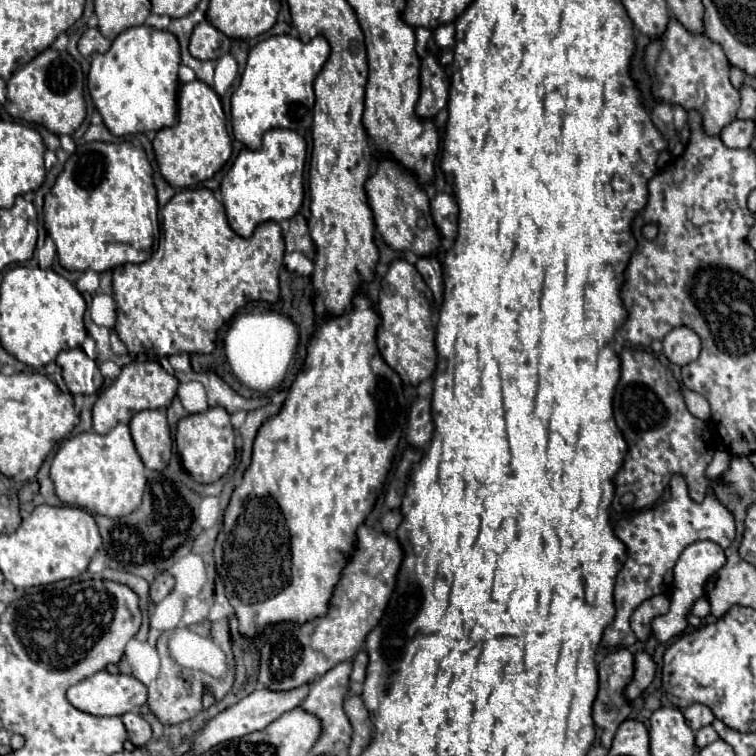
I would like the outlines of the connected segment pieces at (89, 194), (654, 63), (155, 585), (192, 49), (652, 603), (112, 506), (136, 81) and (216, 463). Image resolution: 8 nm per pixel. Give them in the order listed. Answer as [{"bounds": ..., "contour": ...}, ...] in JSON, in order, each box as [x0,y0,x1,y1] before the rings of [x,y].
[{"bounds":[45,141,159,273],"contour":[[[91,141],[91,143],[85,143],[85,145],[77,147],[77,151],[67,159],[65,169],[57,177],[53,189],[45,195],[45,229],[47,229],[47,233],[51,235],[51,239],[57,247],[59,263],[69,271],[87,271],[87,269],[91,269],[95,273],[103,273],[103,271],[115,269],[123,263],[143,263],[143,261],[147,261],[153,255],[153,245],[155,245],[155,239],[157,239],[157,229],[159,229],[157,213],[159,213],[159,205],[157,205],[157,191],[155,191],[155,185],[153,185],[153,169],[151,169],[151,165],[145,157],[145,151],[131,145],[131,143],[119,143],[117,145],[117,143]]]},{"bounds":[645,19,739,135],"contour":[[[677,19],[669,21],[663,37],[653,39],[645,49],[645,65],[653,75],[653,91],[667,103],[695,109],[703,115],[703,127],[709,135],[719,135],[739,109],[739,91],[729,81],[729,61],[723,49],[705,35],[691,35]]]},{"bounds":[151,573,175,603],"contour":[[[159,573],[159,575],[155,577],[155,581],[151,583],[151,601],[153,601],[153,603],[163,601],[163,599],[171,593],[173,583],[175,583],[175,581],[173,581],[171,575],[163,575],[163,573]]]},{"bounds":[189,21,231,59],"contour":[[[201,21],[189,39],[189,53],[195,59],[219,59],[229,53],[231,39],[215,29],[209,21]]]},{"bounds":[631,595,669,641],"contour":[[[661,595],[661,597],[651,597],[649,601],[643,601],[633,617],[631,617],[631,629],[635,631],[639,641],[647,641],[651,637],[651,621],[659,615],[665,615],[669,611],[669,597]]]},{"bounds":[51,423,147,517],"contour":[[[125,423],[115,425],[105,435],[89,431],[63,441],[51,463],[51,481],[63,503],[107,517],[123,517],[133,513],[141,505],[147,483],[145,465]]]},{"bounds":[87,25,179,135],"contour":[[[137,25],[125,29],[107,53],[95,53],[87,77],[91,101],[113,135],[147,133],[177,123],[179,45],[173,33]]]},{"bounds":[175,407,235,483],"contour":[[[211,407],[205,413],[187,415],[179,421],[177,433],[175,433],[177,453],[181,457],[181,463],[185,471],[191,475],[197,483],[213,483],[219,477],[223,477],[229,467],[235,461],[235,431],[231,427],[229,413],[221,407]]]}]

